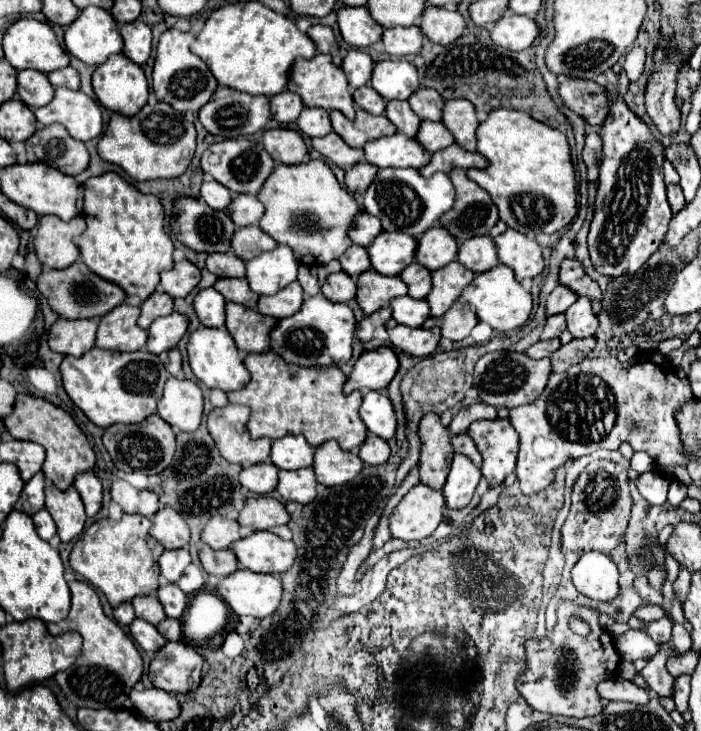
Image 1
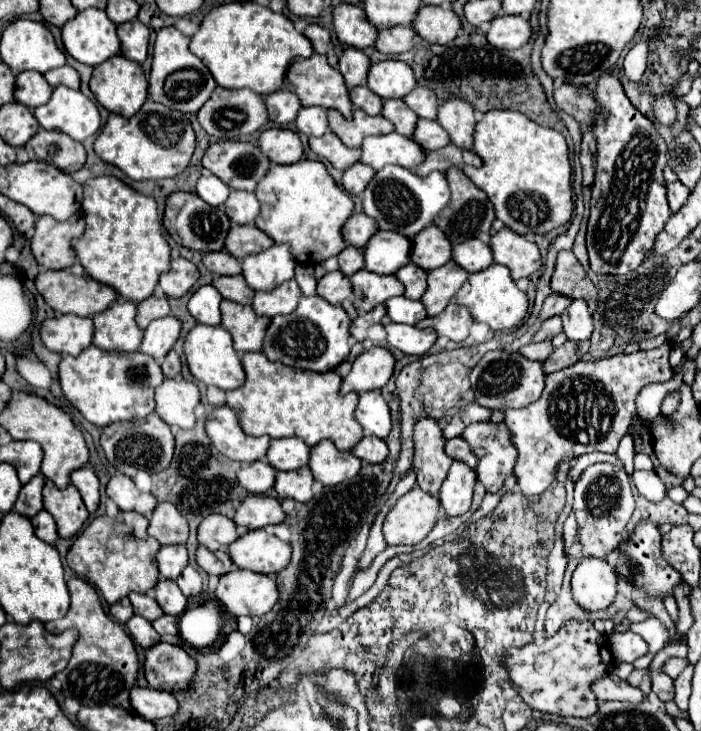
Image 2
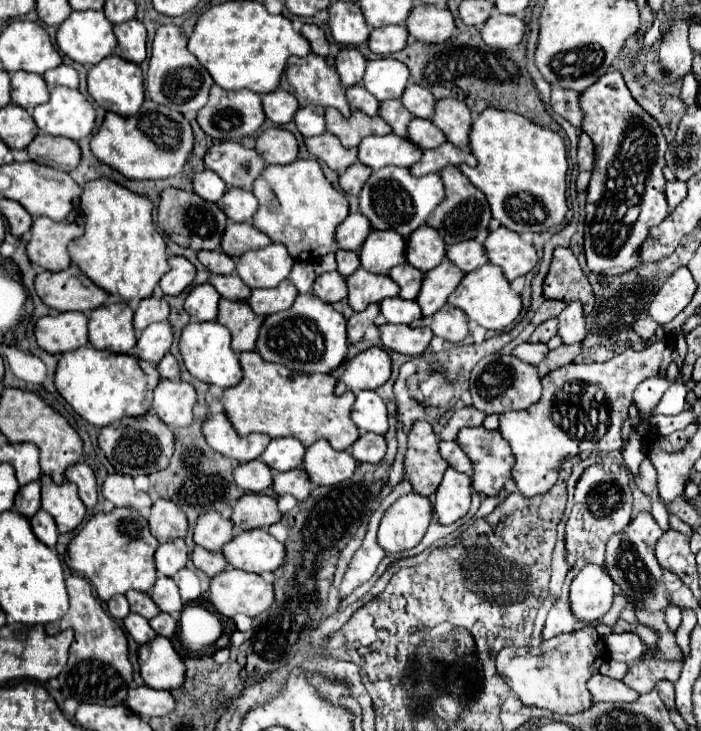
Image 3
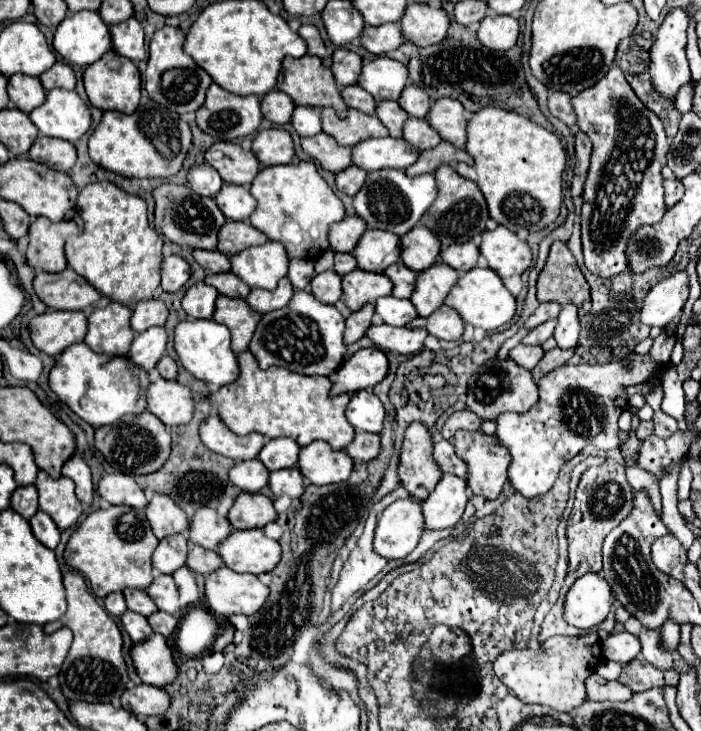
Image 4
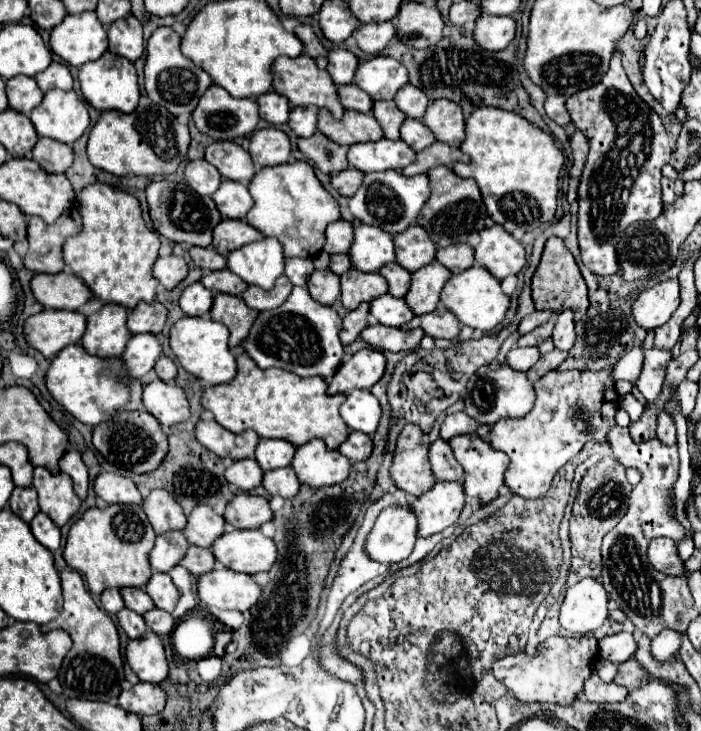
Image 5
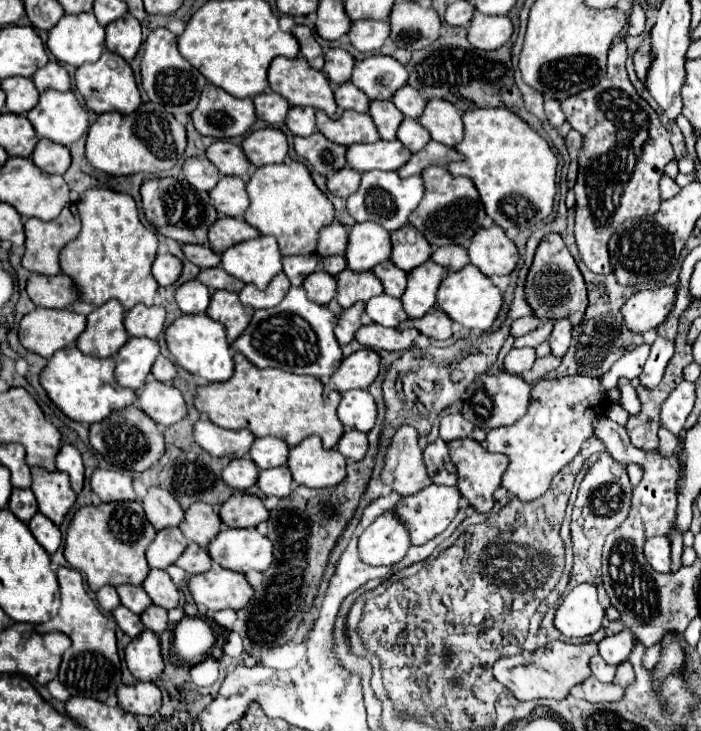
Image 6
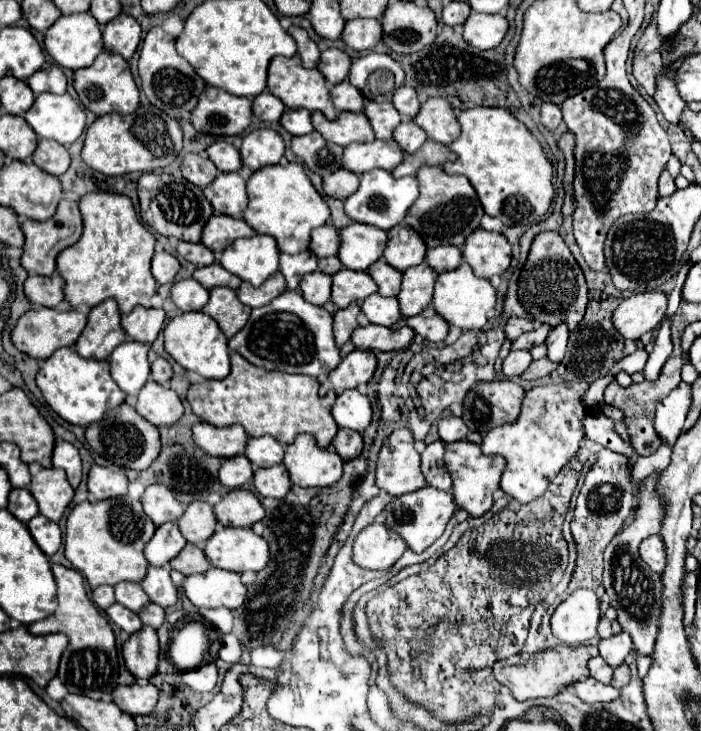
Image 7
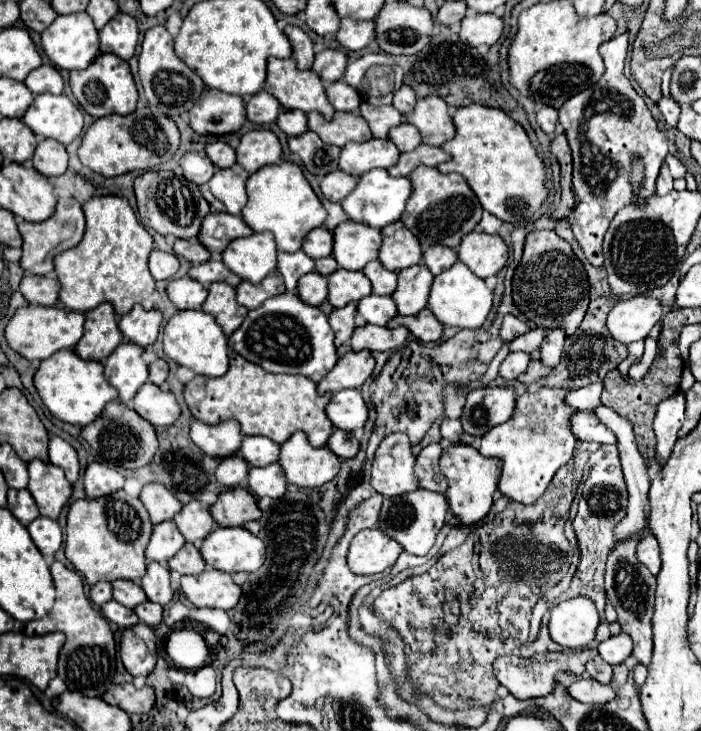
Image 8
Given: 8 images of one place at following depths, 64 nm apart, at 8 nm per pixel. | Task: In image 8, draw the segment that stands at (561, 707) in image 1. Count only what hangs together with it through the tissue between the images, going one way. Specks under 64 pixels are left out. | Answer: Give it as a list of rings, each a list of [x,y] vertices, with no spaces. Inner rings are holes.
[[[584,648],[578,652],[550,652],[550,654],[536,654],[534,660],[530,658],[522,658],[522,656],[502,656],[494,662],[494,674],[498,678],[498,682],[502,686],[506,686],[510,690],[510,694],[518,700],[526,700],[526,698],[538,698],[538,696],[548,696],[552,692],[552,688],[556,686],[556,678],[558,674],[564,672],[572,672],[576,676],[582,676],[586,672],[586,662],[590,658],[598,656],[596,650]]]

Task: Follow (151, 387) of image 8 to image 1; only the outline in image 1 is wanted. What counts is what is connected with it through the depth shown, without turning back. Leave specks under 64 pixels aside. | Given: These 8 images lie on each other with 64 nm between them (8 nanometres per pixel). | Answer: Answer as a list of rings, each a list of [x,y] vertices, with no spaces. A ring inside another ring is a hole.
[[[168,378],[164,386],[164,396],[158,402],[158,414],[170,426],[184,432],[192,432],[200,426],[204,412],[202,390],[192,380]]]

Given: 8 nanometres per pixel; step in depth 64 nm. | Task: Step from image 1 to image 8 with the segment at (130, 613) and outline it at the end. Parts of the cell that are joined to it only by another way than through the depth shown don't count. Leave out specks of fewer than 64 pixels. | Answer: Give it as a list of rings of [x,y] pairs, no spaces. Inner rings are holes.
[[[100,582],[96,586],[92,586],[90,590],[90,600],[98,606],[106,604],[108,600],[112,600],[112,584],[110,582]]]

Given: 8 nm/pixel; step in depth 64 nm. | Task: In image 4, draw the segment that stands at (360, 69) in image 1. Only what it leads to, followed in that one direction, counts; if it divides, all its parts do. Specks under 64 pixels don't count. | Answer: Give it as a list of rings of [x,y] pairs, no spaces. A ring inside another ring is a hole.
[[[338,48],[332,56],[332,72],[334,78],[338,82],[338,86],[350,86],[356,84],[356,76],[360,76],[360,68],[362,68],[362,58],[346,48]]]

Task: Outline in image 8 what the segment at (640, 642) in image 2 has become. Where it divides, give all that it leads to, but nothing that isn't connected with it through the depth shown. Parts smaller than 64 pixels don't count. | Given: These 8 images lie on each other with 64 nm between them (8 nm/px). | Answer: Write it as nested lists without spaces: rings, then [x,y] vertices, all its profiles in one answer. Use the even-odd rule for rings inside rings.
[[[624,632],[618,636],[610,636],[608,640],[598,644],[598,652],[608,664],[622,664],[632,654],[632,638]]]

